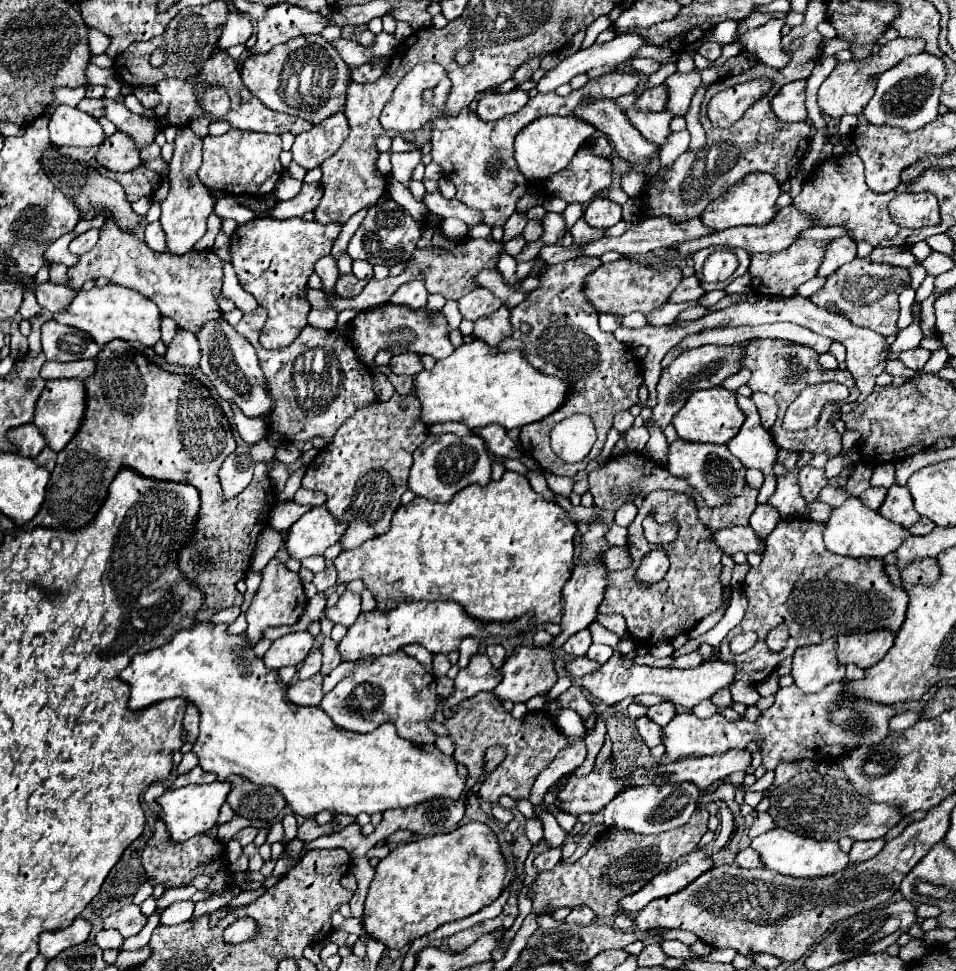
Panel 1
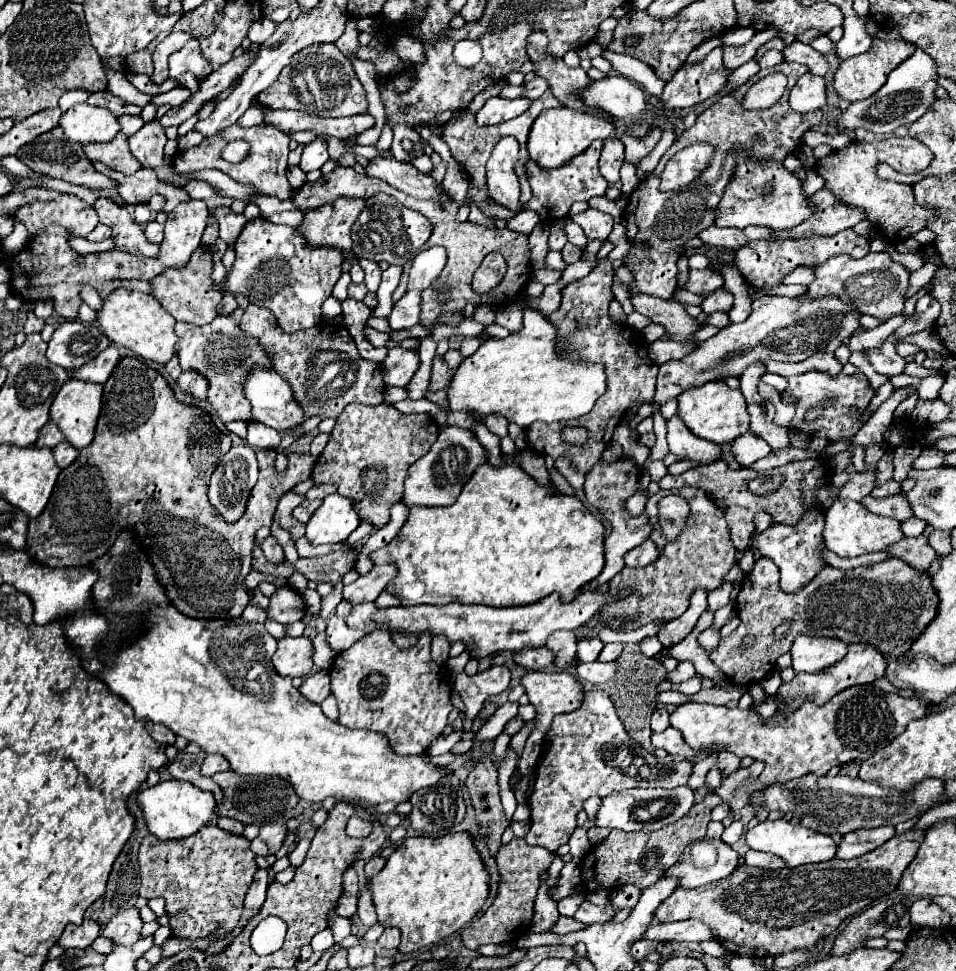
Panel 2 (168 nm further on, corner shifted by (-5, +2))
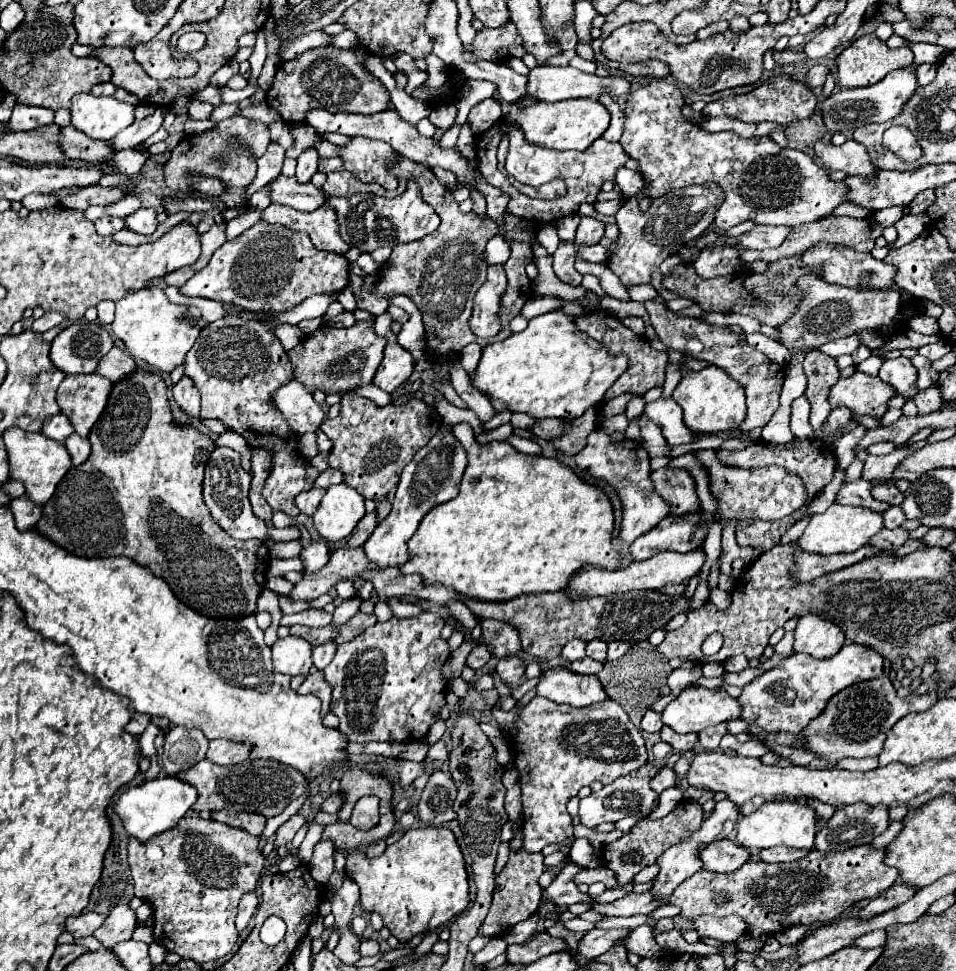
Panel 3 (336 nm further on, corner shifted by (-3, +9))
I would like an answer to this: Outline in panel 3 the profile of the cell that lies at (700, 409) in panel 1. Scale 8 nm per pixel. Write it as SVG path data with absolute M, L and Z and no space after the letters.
M708 366L700 372L688 372L686 376L682 376L672 398L682 406L684 422L696 434L736 430L740 422L746 418L744 388L718 366Z

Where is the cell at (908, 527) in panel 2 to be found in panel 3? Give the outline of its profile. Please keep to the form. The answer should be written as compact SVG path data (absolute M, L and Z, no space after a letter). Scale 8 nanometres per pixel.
M892 506L892 508L886 510L882 516L884 516L884 526L886 526L886 528L896 528L896 526L902 526L902 524L906 522L904 512L900 510L900 506Z

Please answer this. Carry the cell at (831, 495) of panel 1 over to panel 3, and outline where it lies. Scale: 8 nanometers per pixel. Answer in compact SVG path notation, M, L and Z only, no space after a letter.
M920 440L916 444L910 444L910 446L904 446L904 448L896 448L892 454L888 456L874 456L874 454L868 454L866 460L864 460L864 472L862 472L862 478L868 480L868 482L874 482L874 480L890 480L896 466L906 458L910 456L912 452L924 448L928 444L928 440Z

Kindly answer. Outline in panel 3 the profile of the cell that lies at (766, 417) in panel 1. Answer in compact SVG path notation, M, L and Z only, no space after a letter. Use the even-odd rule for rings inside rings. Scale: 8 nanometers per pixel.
M646 300L644 306L650 316L652 328L656 330L658 338L668 348L680 350L696 360L706 360L710 364L716 364L718 368L726 370L726 374L730 378L740 382L740 386L746 390L746 406L748 406L748 416L740 424L742 432L748 432L752 428L764 428L770 422L770 418L774 416L774 412L780 406L778 400L780 400L780 390L782 390L782 382L784 382L782 366L774 364L762 352L752 350L750 346L740 346L738 334L730 332L728 328L714 326L714 324L708 324L708 322L704 322L700 318L692 318L692 316L678 316L676 312L672 312L662 302L656 302L656 300ZM698 342L702 344L702 352L688 352L688 350L700 350L700 346L696 346Z

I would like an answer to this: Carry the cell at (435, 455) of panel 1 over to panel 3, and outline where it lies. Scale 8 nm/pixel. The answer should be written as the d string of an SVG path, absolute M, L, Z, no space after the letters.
M442 424L440 430L432 436L432 440L422 450L418 450L412 462L404 468L392 502L392 512L384 522L380 522L380 526L372 532L372 536L362 546L366 558L372 564L376 564L376 568L402 566L408 560L408 548L406 548L408 538L416 532L420 520L430 508L458 496L458 486L464 468L466 468L466 450L448 430L448 424Z

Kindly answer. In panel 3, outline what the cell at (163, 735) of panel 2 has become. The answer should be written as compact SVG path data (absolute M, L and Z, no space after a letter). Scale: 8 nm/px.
M134 714L134 718L128 722L126 730L130 734L134 734L134 736L140 736L148 728L148 724L150 724L150 716L148 714Z

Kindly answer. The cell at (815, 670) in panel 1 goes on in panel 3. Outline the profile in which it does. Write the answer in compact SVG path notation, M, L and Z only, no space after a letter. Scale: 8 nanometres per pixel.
M814 614L802 616L794 630L794 652L806 652L814 658L830 658L844 646L844 632Z

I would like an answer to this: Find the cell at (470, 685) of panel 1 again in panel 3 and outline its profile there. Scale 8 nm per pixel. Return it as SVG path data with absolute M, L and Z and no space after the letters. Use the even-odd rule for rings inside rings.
M504 658L504 660L500 660L496 664L496 674L508 686L516 686L518 680L524 676L524 670L526 668L524 668L524 664L522 664L520 658ZM520 668L522 668L522 672L520 672Z

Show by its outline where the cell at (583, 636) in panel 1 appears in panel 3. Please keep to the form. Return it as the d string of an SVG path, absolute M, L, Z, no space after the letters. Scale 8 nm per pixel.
M588 642L586 644L586 656L598 660L598 662L606 662L606 644L604 642Z

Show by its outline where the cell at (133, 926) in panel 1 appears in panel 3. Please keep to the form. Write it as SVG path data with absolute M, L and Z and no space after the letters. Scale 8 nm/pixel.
M118 904L112 908L104 924L94 932L94 936L104 944L104 948L110 948L116 942L130 940L134 928L136 928L134 910L128 904Z

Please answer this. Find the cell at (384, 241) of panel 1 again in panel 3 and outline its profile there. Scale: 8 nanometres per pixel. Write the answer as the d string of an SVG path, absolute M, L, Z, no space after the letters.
M414 181L396 198L384 198L376 194L352 194L350 198L344 198L344 202L338 204L334 210L338 214L342 240L364 252L372 252L380 246L394 248L398 244L422 240L424 236L432 234L440 224L438 214L432 210L430 204L422 200L420 189Z

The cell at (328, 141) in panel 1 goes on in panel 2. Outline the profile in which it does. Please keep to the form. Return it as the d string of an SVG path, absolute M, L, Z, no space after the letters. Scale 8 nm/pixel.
M312 141L306 145L304 153L302 153L302 161L300 161L300 169L304 173L310 173L314 169L320 169L324 163L328 161L328 149L324 141Z

